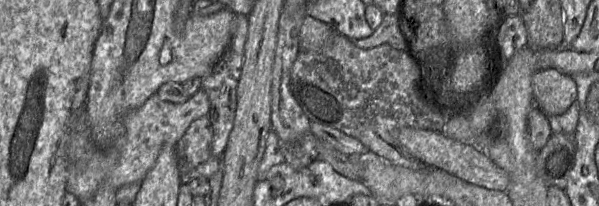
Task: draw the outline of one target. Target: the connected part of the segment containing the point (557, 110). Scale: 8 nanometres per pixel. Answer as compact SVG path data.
M557 69L539 70L532 77L535 105L545 115L561 115L577 99L577 85L570 75Z

